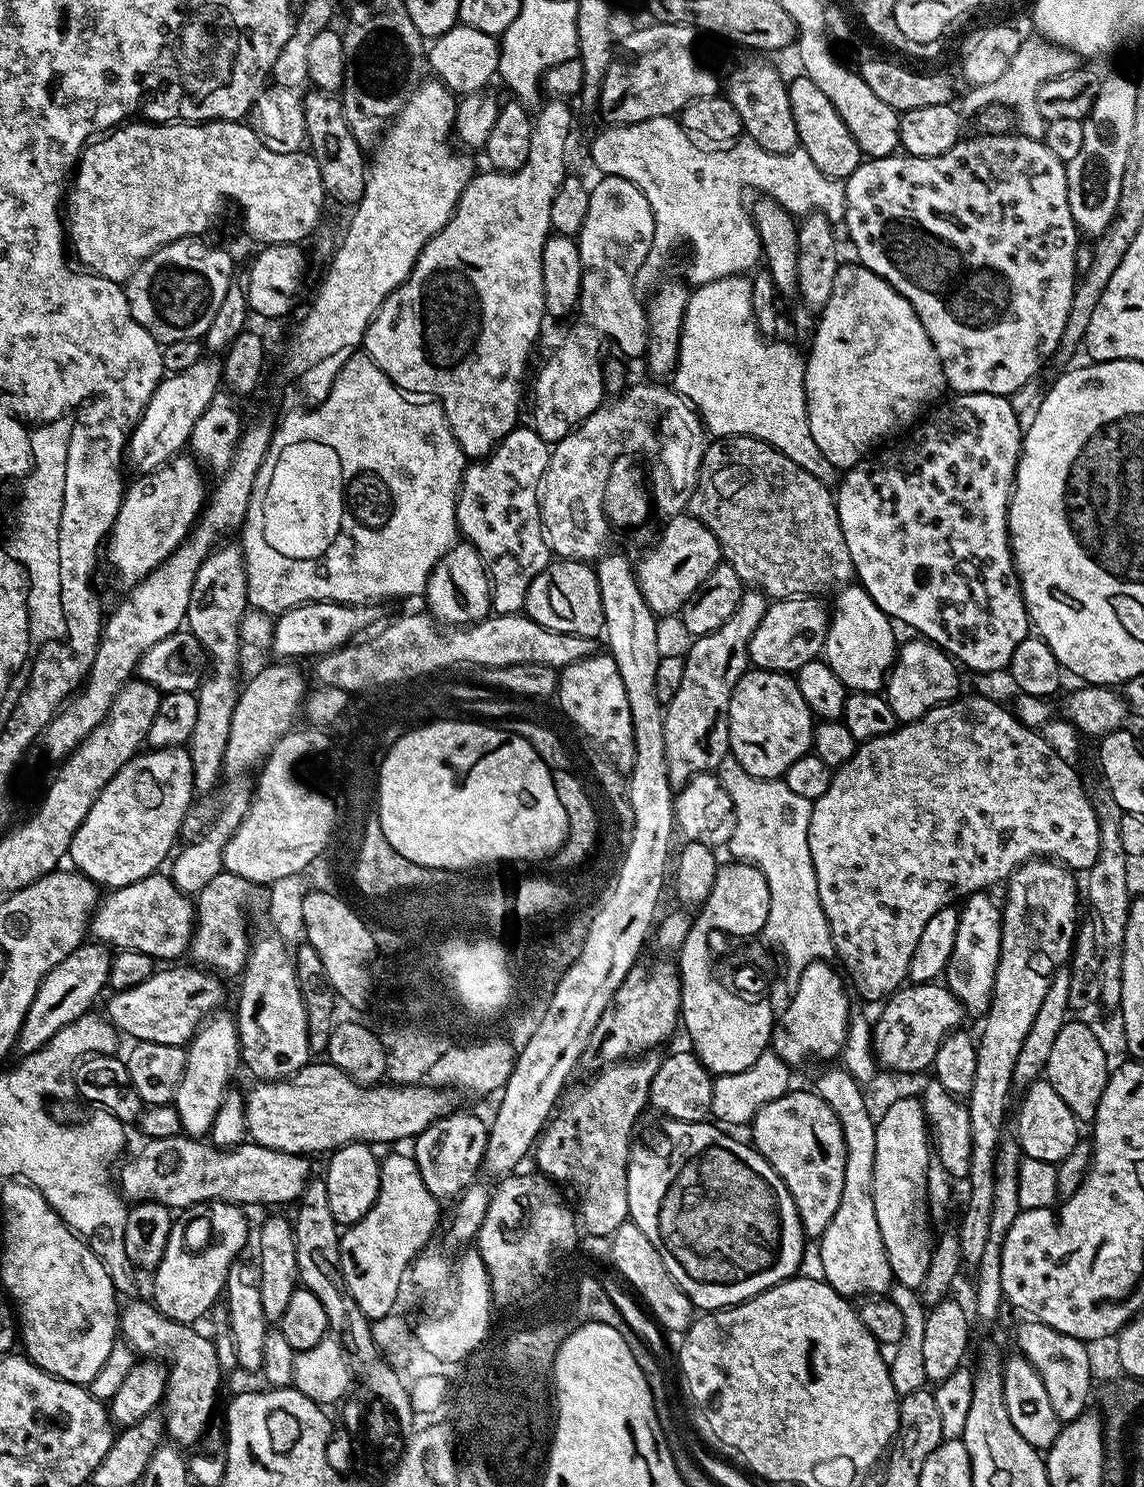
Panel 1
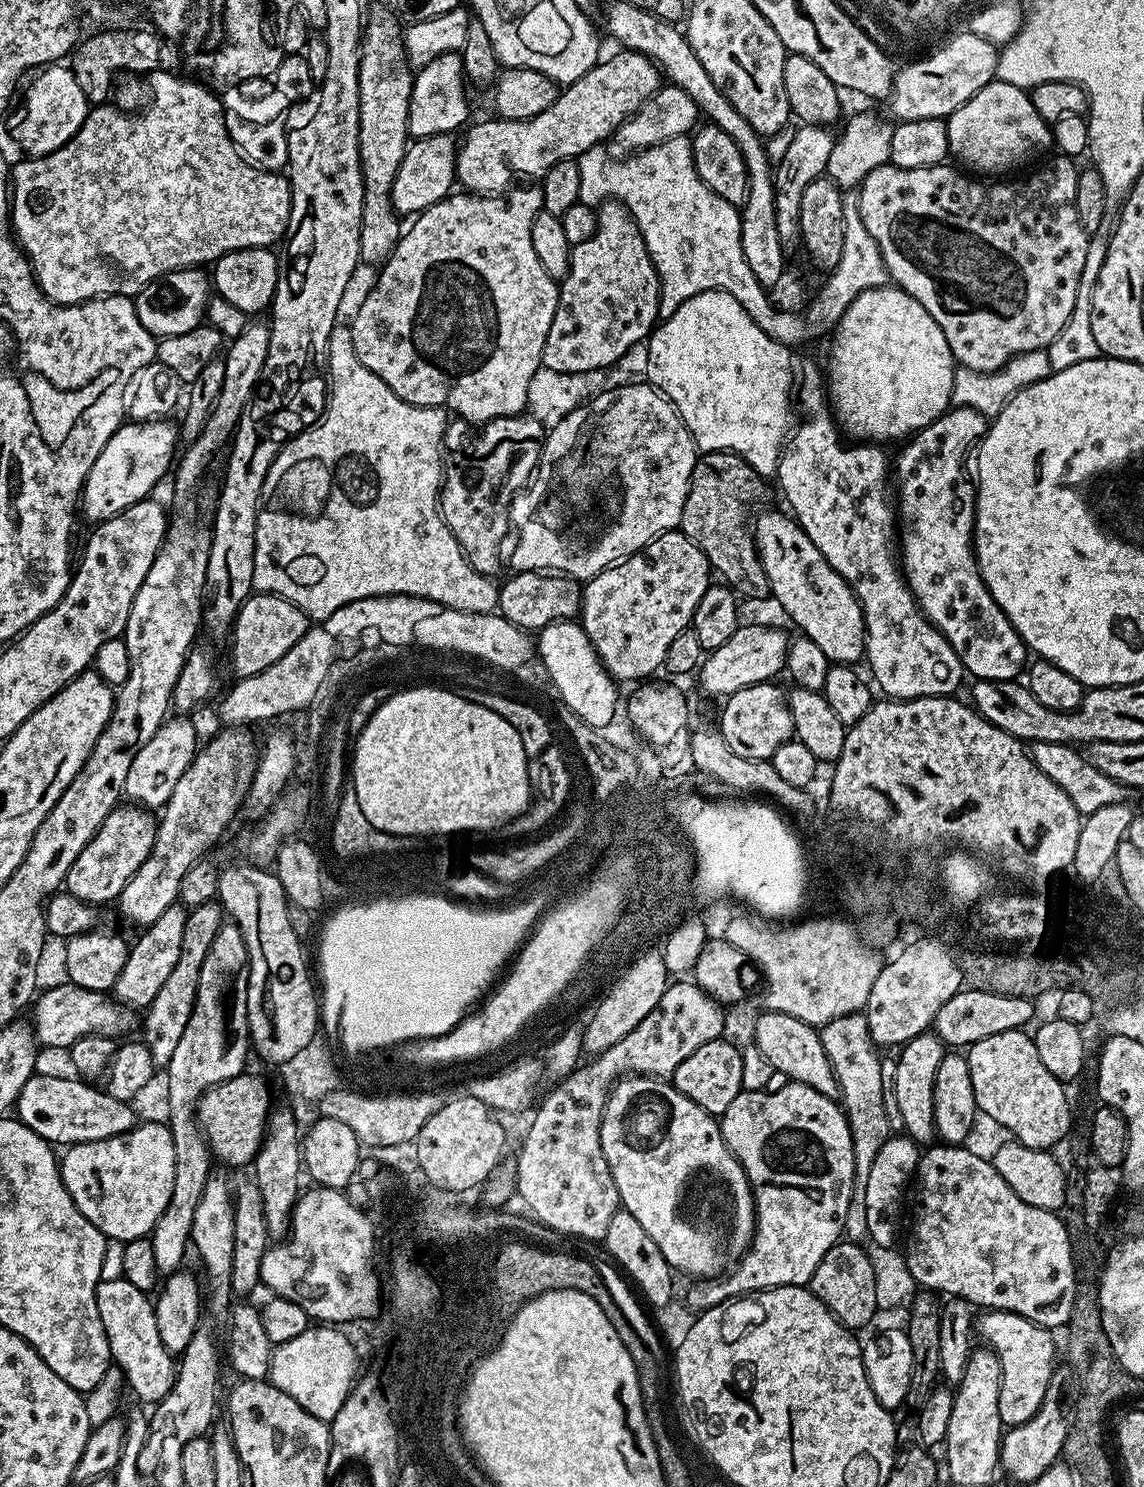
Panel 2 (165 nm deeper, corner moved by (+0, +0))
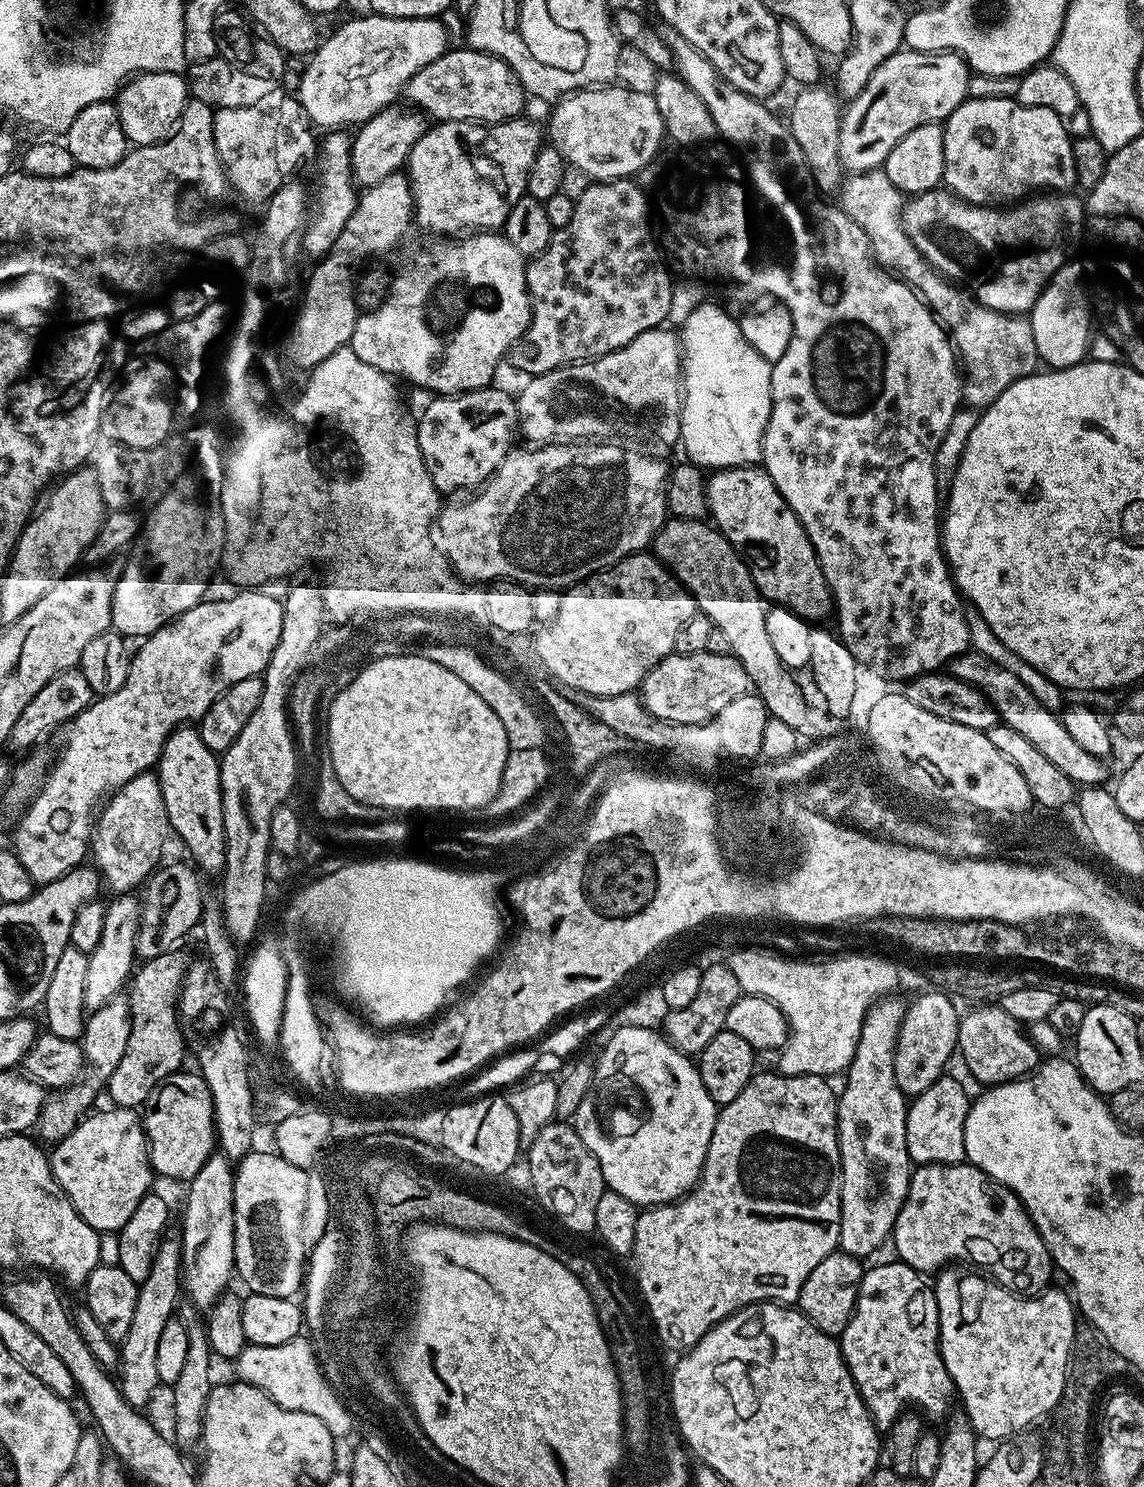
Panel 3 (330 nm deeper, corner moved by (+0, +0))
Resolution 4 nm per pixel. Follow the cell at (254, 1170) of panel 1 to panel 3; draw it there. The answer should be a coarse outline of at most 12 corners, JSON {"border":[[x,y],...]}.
{"border":[[141,1113],[85,1115],[50,1152],[74,1210],[126,1226],[154,1181]]}

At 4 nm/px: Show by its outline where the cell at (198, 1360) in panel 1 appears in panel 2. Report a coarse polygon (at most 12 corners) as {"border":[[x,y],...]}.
{"border":[[101,1279],[98,1314],[112,1364],[138,1399],[159,1402],[178,1364],[155,1303]]}

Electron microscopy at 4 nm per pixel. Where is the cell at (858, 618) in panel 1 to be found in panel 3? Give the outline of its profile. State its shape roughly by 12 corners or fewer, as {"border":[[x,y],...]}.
{"border":[[763,467],[713,471],[711,523],[765,601],[809,622],[832,589]]}

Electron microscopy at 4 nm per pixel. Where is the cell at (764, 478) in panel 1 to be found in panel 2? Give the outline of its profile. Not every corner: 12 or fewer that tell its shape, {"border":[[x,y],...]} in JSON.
{"border":[[734,452],[697,459],[679,531],[737,597],[769,595],[748,511],[768,488]]}

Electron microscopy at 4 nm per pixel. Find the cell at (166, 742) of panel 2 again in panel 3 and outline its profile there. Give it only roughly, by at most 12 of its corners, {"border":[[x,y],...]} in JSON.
{"border":[[151,771],[111,793],[90,856],[116,894],[161,863],[170,829]]}

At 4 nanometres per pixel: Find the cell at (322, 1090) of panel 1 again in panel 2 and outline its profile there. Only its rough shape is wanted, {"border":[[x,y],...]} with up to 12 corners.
{"border":[[241,1074],[206,1090],[196,1119],[217,1161],[255,1161],[268,1084]]}

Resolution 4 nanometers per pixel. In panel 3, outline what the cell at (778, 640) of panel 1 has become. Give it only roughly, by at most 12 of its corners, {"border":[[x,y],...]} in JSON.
{"border":[[729,654],[670,655],[642,685],[650,714],[706,724],[749,691]]}

